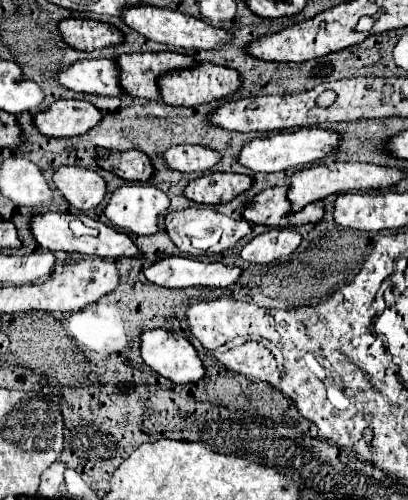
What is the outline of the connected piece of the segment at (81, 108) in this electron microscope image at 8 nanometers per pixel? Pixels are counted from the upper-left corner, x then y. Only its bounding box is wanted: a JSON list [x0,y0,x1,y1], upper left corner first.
[35,100,101,136]

